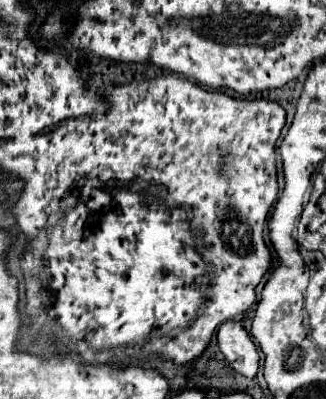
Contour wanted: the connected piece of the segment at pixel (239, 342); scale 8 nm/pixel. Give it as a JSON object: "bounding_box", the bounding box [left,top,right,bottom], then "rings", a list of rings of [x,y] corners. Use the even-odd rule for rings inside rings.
{"bounding_box":[217,322,259,378],"rings":[[[225,322],[217,332],[217,342],[227,362],[243,376],[255,378],[259,370],[257,348],[241,322]]]}

